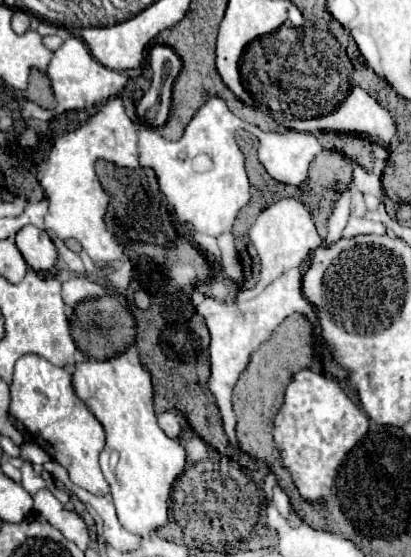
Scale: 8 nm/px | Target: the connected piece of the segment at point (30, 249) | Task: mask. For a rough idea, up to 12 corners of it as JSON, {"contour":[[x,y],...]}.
{"contour":[[26,225],[16,245],[34,271],[56,265],[58,251],[44,229]]}

